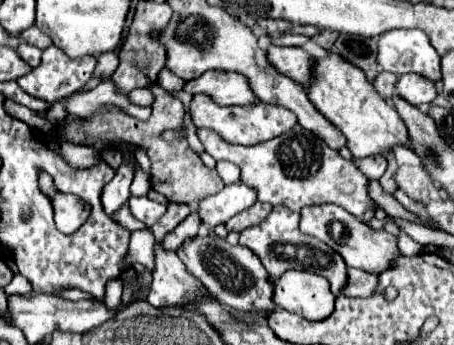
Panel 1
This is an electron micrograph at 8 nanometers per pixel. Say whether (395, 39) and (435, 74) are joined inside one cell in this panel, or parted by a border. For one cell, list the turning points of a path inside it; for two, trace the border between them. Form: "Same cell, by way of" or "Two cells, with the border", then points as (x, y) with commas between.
Same cell, by way of (425, 57)

